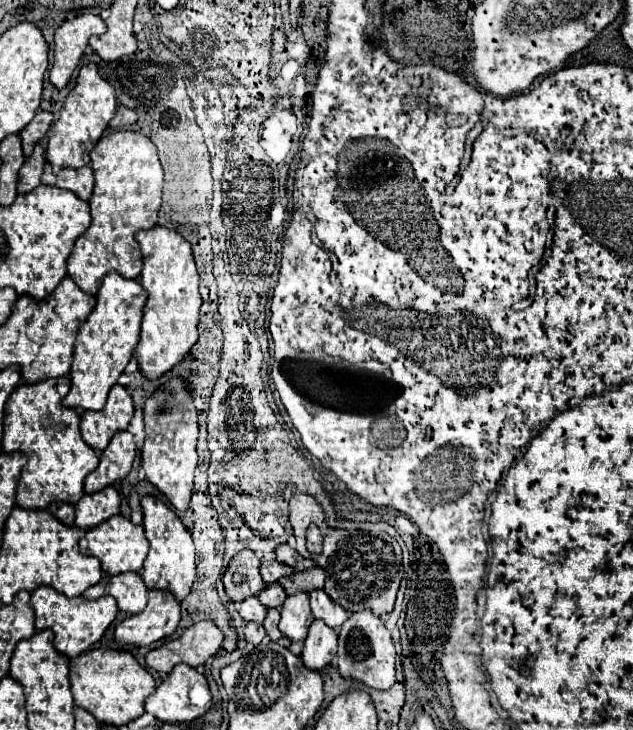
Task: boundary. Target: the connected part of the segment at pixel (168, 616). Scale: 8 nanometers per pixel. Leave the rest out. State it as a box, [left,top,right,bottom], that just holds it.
[115,591,179,647]

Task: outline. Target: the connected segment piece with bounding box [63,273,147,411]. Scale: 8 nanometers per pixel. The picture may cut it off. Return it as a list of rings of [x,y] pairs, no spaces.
[[[107,273],[97,293],[97,303],[81,325],[73,347],[71,363],[71,389],[63,399],[63,405],[77,411],[99,411],[103,409],[111,387],[133,357],[133,349],[139,341],[141,317],[145,305],[145,291],[137,279],[125,279],[119,273]]]

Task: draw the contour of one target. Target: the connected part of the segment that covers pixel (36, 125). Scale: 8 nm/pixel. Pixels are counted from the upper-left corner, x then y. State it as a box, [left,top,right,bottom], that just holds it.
[19,111,53,157]

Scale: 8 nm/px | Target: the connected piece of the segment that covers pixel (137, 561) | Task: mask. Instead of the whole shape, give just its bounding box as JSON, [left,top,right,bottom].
[79,515,149,575]

